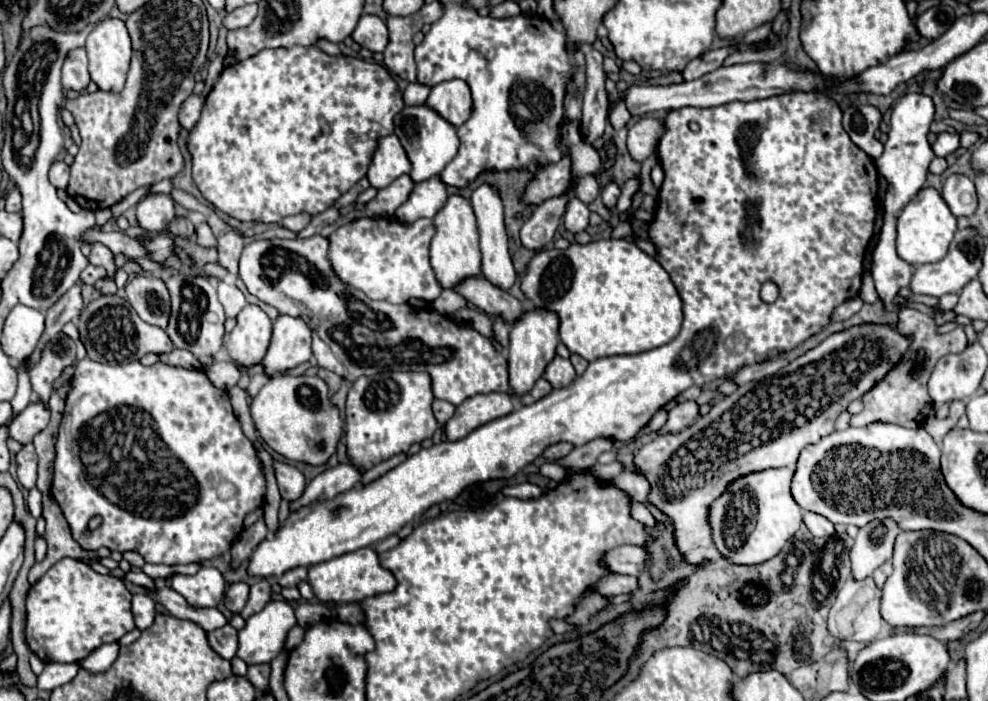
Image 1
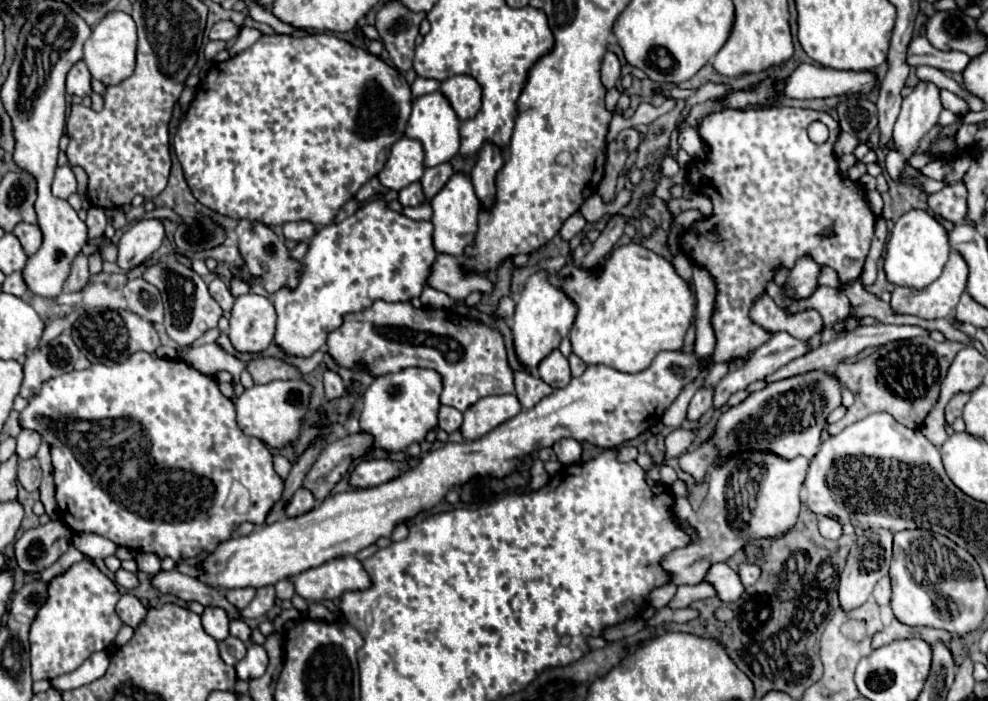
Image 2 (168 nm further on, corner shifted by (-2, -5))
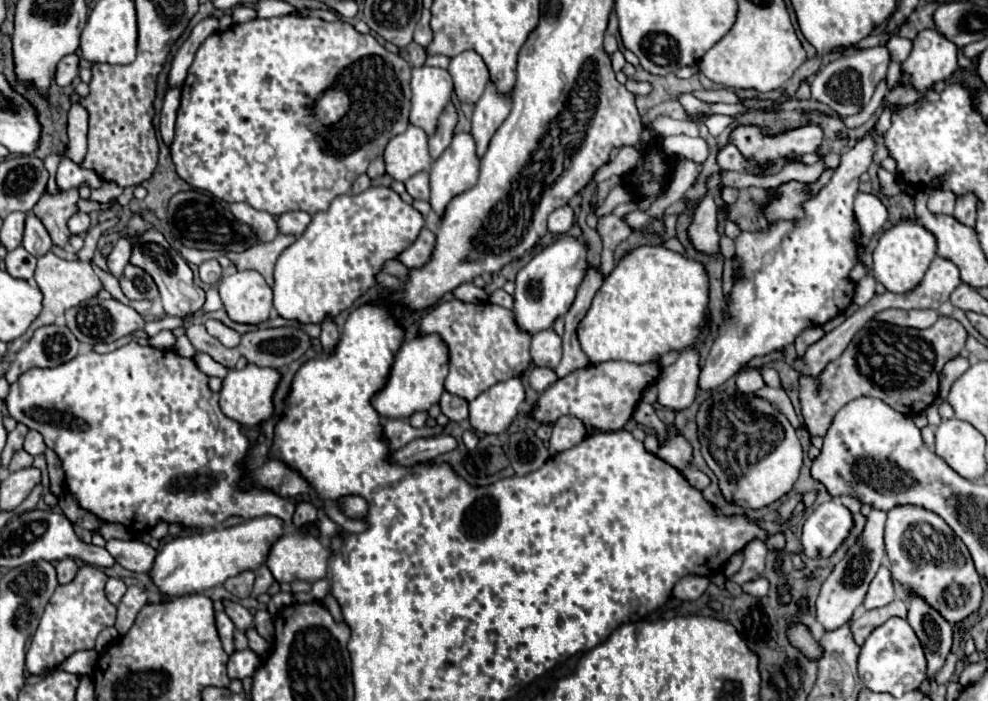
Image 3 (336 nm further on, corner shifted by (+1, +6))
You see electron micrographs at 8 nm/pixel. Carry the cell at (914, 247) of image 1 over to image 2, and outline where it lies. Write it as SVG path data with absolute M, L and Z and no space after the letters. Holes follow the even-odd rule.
M910 210L894 224L890 232L890 240L886 244L886 256L884 256L884 274L886 280L894 286L922 290L942 274L948 256L950 256L948 232L938 222L938 218L924 210Z

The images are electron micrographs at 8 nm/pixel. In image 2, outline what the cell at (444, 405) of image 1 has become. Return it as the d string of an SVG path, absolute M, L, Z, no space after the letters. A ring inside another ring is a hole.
M442 406L440 414L438 414L438 426L442 430L446 430L448 434L454 430L460 430L462 426L462 412L452 408L452 406Z

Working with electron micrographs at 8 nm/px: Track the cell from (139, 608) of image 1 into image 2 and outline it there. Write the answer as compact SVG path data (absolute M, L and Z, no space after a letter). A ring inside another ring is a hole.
M122 594L118 604L116 604L116 614L120 616L120 620L132 628L136 628L144 616L146 616L146 608L140 604L140 600L132 594Z

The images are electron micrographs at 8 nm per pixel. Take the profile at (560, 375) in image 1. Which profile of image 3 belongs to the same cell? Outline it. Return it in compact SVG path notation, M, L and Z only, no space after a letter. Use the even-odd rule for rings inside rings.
M545 329L533 335L531 359L537 367L555 369L561 361L561 337L553 329Z

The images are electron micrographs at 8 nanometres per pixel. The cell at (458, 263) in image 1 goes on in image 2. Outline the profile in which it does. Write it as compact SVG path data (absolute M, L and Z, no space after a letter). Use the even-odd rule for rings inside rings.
M454 172L452 178L448 180L448 184L432 198L432 224L434 224L434 248L436 252L444 252L444 254L452 254L452 256L462 256L464 248L468 244L474 244L474 236L476 236L476 218L478 218L478 210L480 210L480 200L474 194L470 176L464 172Z

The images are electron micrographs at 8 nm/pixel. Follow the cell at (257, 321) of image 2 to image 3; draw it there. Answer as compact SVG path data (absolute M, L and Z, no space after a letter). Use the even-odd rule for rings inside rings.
M235 271L227 275L219 285L219 293L231 321L261 325L269 319L273 291L257 271Z

